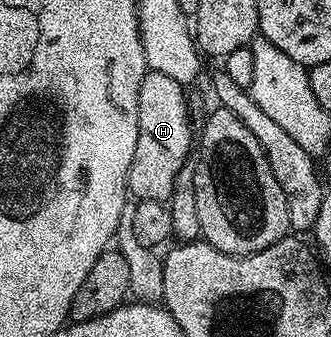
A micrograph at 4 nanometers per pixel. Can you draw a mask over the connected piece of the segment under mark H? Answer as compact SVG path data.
M155 70L146 73L140 84L136 156L132 156L132 168L126 181L129 193L133 197L135 194L135 199L165 203L174 190L180 168L191 157L190 110L186 107L186 94L182 90L185 90L183 83Z

